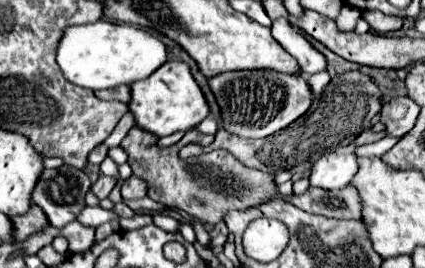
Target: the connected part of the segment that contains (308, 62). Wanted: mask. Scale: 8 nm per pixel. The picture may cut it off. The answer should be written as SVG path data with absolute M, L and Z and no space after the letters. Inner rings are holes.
M274 21L272 23L272 35L274 39L298 61L300 71L314 75L318 71L326 69L326 59L322 53L318 53L300 31L296 31L288 21Z

